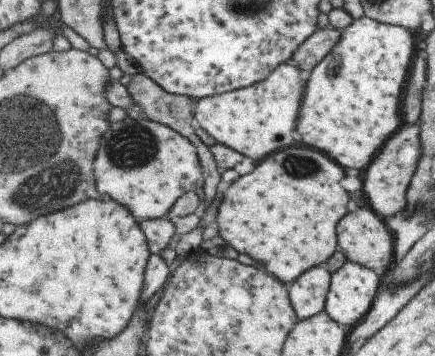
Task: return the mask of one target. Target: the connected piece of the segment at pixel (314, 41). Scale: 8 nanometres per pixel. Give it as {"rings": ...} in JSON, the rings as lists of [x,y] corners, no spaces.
{"rings":[[[316,29],[300,47],[292,53],[290,63],[294,63],[300,71],[312,71],[314,65],[324,59],[340,39],[340,31],[336,29]]]}

